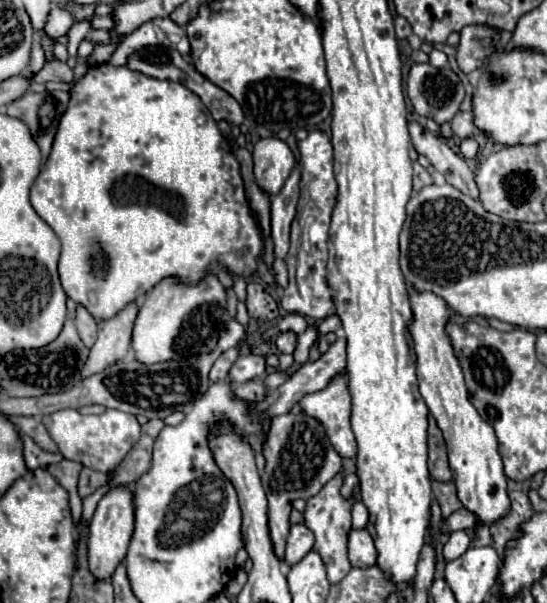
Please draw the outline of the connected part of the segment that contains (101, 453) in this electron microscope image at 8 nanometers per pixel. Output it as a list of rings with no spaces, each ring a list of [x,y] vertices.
[[[61,409],[43,415],[41,423],[47,427],[51,439],[57,443],[65,459],[79,461],[81,465],[101,473],[111,473],[131,451],[131,447],[139,441],[141,435],[141,425],[135,419],[135,415],[117,409],[107,409],[101,415],[81,415],[75,409]]]

